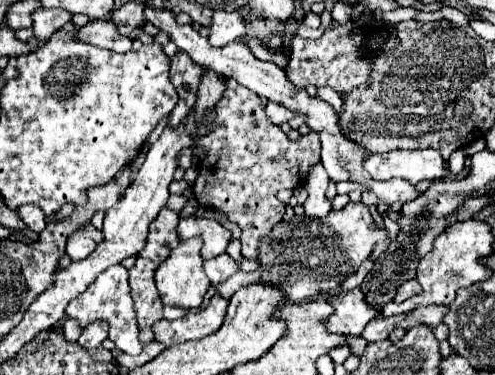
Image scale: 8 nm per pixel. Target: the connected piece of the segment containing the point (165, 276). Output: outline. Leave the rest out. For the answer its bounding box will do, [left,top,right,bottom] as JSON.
[155,237,211,309]

